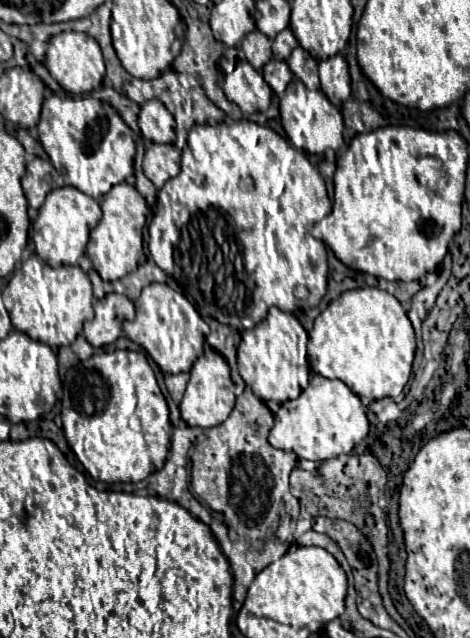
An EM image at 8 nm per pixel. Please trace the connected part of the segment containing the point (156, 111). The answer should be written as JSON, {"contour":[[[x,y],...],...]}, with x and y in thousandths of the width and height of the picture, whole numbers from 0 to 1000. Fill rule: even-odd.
{"contour":[[[315,157],[298,166],[298,182],[294,194],[302,204],[302,213],[319,223],[332,226],[366,226],[374,210],[370,210],[370,185],[366,179],[349,169],[340,157]]]}

